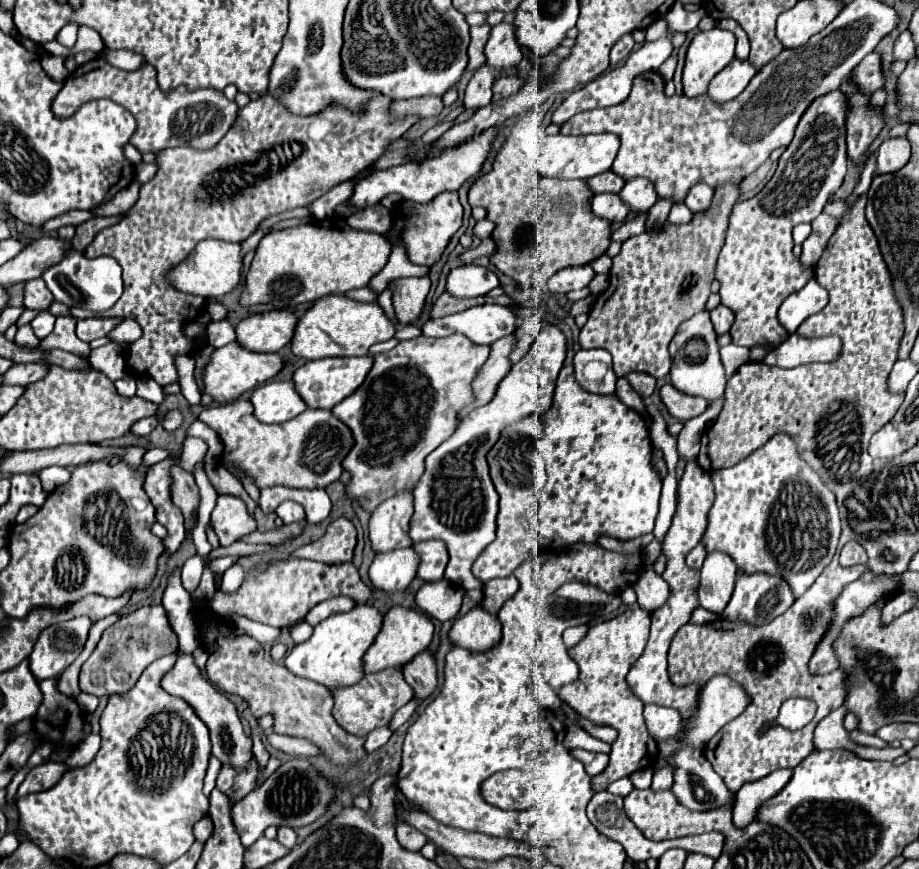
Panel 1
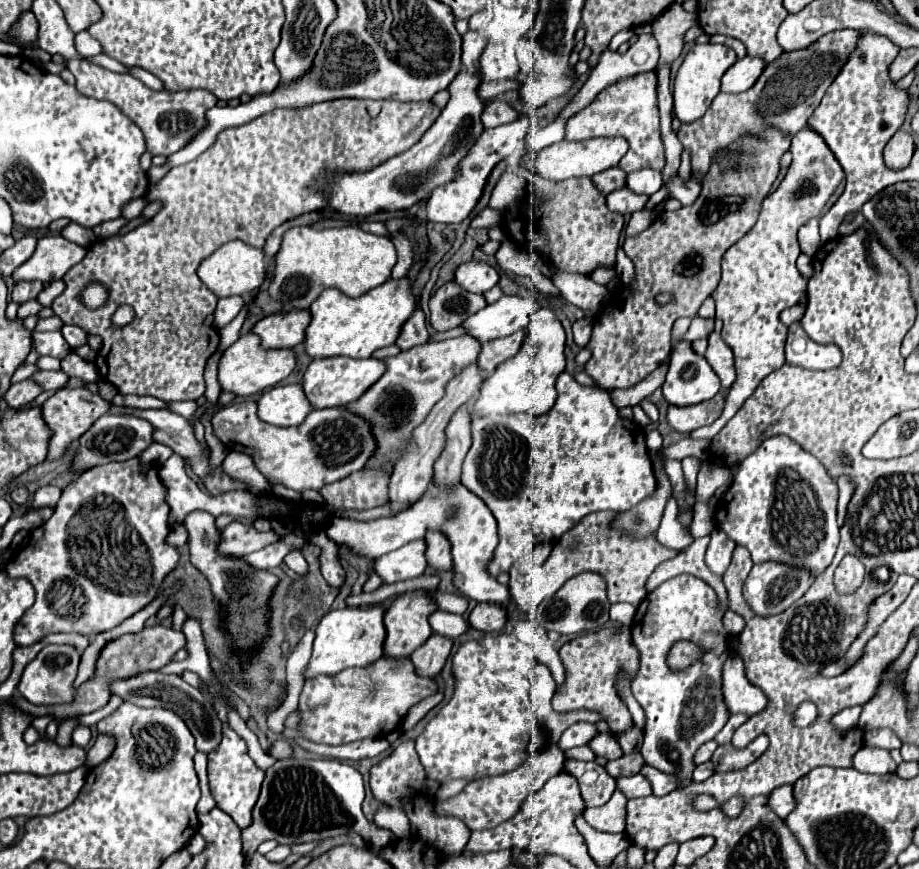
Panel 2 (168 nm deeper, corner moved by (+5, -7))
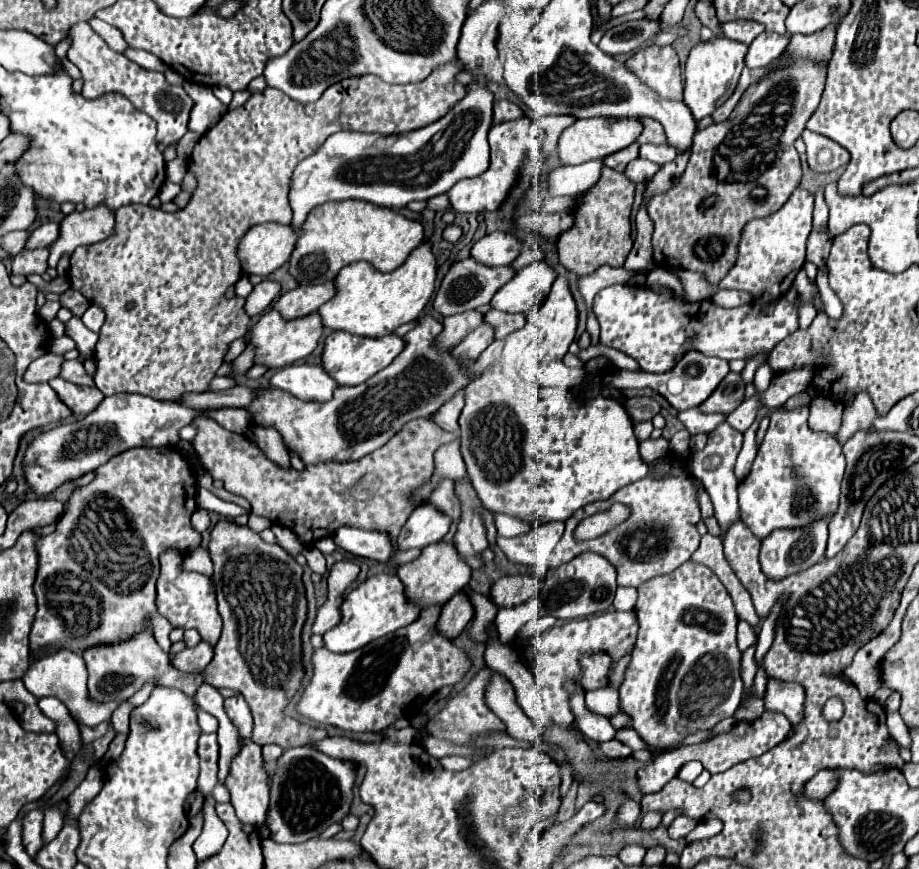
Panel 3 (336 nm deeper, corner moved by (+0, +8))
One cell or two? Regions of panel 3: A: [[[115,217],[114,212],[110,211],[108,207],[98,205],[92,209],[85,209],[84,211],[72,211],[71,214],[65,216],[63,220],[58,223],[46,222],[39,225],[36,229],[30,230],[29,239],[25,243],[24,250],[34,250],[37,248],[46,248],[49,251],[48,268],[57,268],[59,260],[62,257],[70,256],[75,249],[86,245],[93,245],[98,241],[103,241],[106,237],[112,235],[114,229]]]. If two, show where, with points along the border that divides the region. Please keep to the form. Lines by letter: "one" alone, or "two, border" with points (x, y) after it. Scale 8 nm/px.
A: two, border (59, 224), (58, 234), (45, 247)

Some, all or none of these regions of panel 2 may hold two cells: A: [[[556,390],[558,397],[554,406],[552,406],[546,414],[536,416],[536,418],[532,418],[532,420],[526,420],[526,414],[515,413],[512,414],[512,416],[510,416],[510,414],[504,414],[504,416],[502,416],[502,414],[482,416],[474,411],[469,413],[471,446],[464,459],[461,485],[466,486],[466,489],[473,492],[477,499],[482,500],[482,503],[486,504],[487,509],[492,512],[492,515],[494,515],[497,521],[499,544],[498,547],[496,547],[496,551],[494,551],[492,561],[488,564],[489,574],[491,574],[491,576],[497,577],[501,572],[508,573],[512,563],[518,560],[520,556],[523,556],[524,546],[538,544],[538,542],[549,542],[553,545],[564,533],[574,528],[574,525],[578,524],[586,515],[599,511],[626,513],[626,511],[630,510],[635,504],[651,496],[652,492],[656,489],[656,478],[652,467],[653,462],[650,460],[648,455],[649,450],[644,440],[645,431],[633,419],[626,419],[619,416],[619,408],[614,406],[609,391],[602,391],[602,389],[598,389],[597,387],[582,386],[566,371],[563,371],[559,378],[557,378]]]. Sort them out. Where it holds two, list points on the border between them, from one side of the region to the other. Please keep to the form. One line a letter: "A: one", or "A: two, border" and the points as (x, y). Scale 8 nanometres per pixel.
A: one

